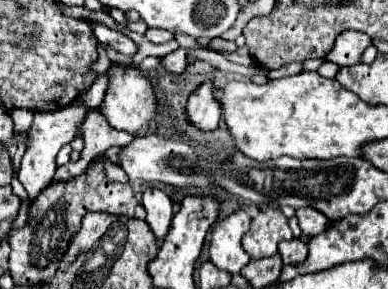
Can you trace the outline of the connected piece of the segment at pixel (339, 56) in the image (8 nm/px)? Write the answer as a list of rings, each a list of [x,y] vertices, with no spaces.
[[[344,31],[336,39],[334,47],[326,53],[324,59],[326,61],[332,61],[332,63],[336,63],[340,67],[354,65],[354,63],[360,61],[360,55],[362,55],[362,51],[368,45],[372,45],[372,39],[368,35],[364,35],[360,31]]]

